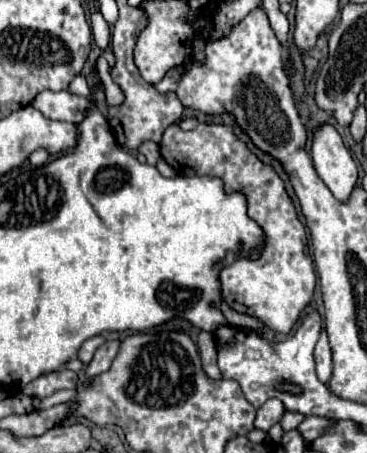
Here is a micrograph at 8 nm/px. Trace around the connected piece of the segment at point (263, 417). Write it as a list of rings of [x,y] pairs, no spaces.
[[[271,397],[271,399],[267,399],[267,401],[257,409],[257,415],[255,415],[253,425],[255,425],[257,429],[269,431],[269,427],[271,427],[273,423],[279,423],[279,421],[281,421],[283,413],[285,413],[283,403],[281,403],[279,399]]]

